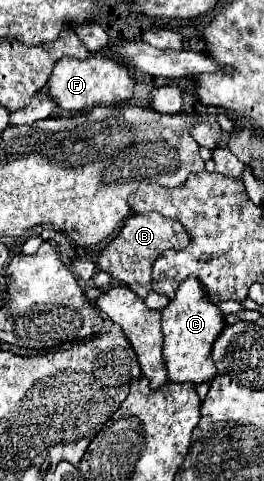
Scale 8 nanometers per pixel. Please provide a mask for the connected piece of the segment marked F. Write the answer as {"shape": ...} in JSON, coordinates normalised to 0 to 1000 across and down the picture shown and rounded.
{"shape":[[[341,116],[326,125],[235,121],[182,166],[182,195],[212,204],[220,220],[242,229],[333,229],[356,220],[432,220],[447,212],[492,208],[500,191],[508,191],[508,166],[485,141],[402,116]]]}

